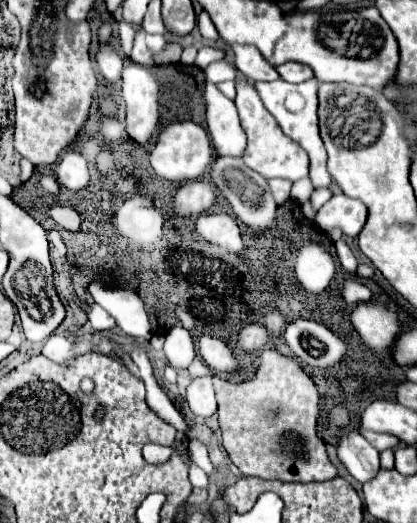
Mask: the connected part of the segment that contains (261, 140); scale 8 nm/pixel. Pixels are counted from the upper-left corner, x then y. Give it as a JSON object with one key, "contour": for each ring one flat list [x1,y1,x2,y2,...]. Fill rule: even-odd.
{"contour":[[237,78,235,86,237,86,235,105,238,116,241,118,241,128,247,134,247,148,245,148,245,158,243,158,245,164,251,170,263,174,263,178,287,178,291,182,305,178,309,174,309,158,305,150,301,150,301,146,297,146,297,142,293,142,291,138,285,138,275,118,259,102,259,96,251,82]]}

